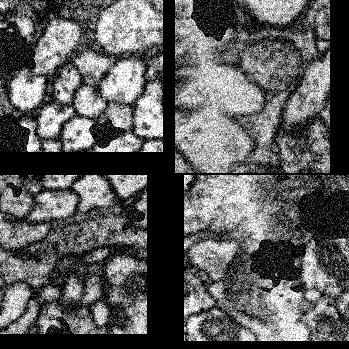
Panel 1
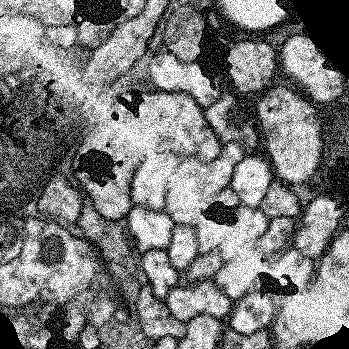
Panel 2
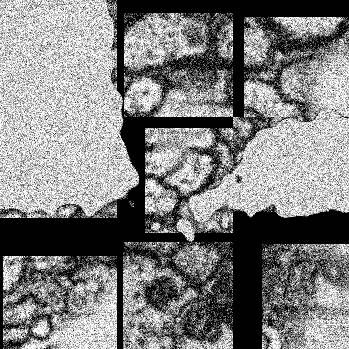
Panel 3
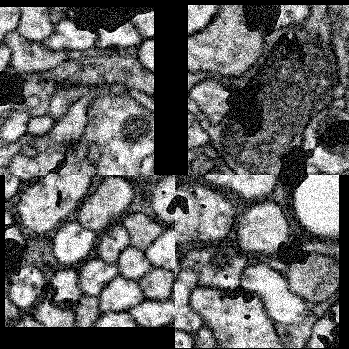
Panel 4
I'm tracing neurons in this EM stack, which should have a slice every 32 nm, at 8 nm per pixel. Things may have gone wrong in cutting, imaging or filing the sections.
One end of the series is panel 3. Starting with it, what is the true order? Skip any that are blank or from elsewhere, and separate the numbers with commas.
3, 2, 4, 1

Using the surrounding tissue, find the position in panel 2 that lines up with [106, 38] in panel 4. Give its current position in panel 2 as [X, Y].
[146, 243]

